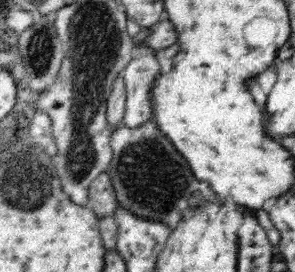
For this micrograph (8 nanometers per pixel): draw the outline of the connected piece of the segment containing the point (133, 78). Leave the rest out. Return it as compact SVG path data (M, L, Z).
M144 43L138 49L143 55L132 58L122 72L124 91L126 91L123 122L130 128L142 126L152 119L150 90L152 90L154 78L165 66L163 59L154 55L154 51Z

